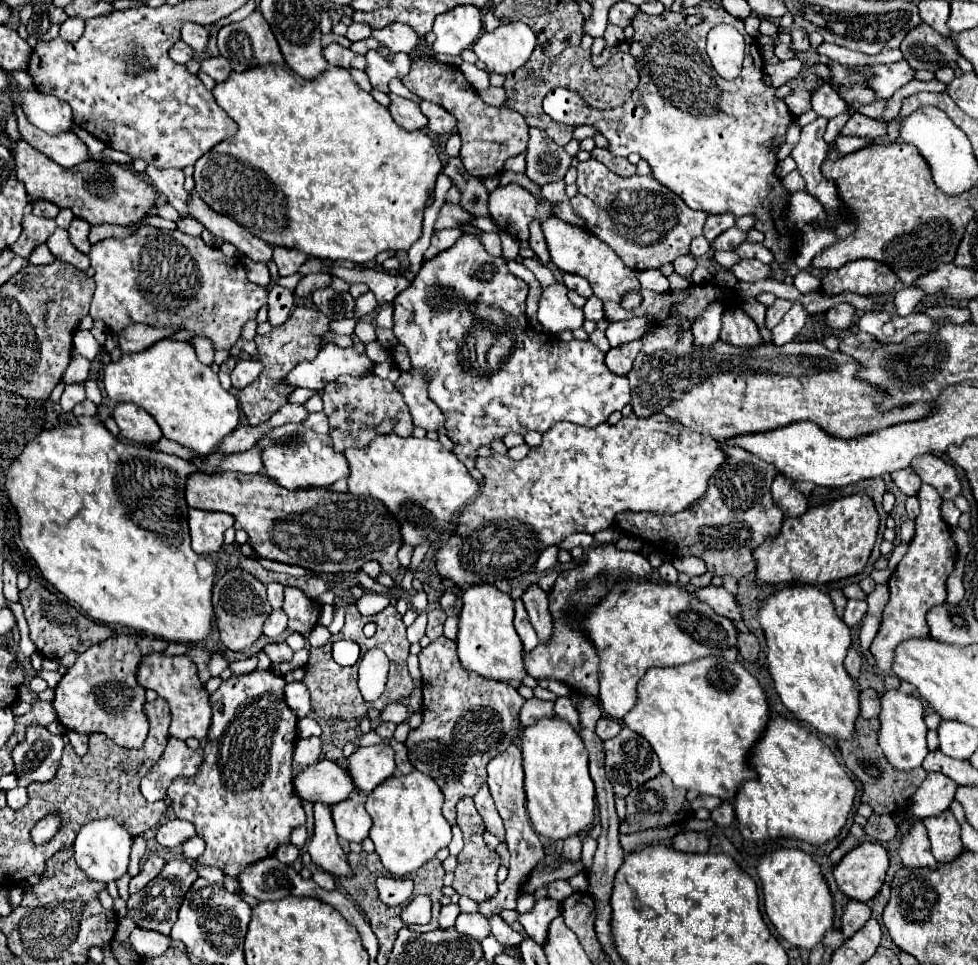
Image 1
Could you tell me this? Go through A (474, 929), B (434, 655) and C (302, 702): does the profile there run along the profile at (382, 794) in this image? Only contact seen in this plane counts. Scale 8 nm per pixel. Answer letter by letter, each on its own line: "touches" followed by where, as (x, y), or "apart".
A: apart
B: touches (440, 790)
C: apart

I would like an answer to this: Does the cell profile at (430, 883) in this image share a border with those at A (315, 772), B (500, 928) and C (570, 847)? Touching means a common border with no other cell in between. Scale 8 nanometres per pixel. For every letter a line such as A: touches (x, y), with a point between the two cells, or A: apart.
A: apart
B: apart
C: apart

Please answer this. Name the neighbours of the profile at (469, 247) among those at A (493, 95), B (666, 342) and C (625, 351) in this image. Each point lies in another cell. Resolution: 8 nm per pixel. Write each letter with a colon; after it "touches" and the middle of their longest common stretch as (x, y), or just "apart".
A: apart
B: touches (629, 388)
C: touches (611, 370)

